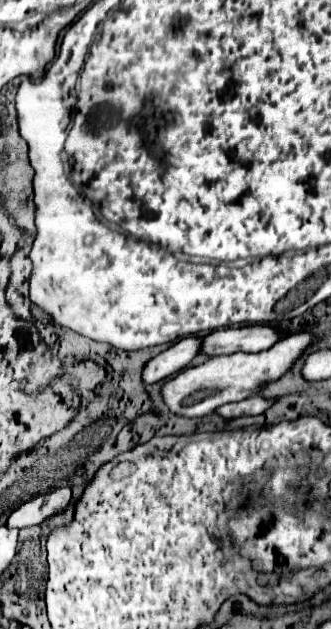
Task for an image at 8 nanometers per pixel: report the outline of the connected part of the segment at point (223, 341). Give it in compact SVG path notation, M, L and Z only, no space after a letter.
M243 326L215 330L203 336L201 354L205 356L229 356L235 352L261 352L271 348L281 334L271 326Z

